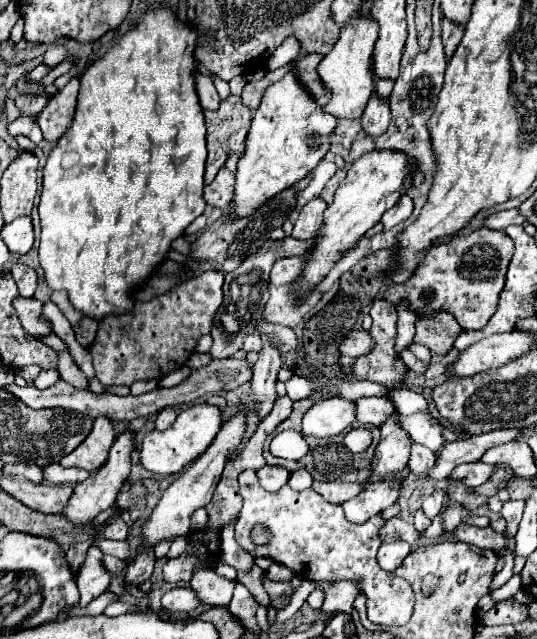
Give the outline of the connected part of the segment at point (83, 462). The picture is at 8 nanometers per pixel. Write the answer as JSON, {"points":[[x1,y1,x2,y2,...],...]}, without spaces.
{"points":[[98,416,90,436,72,454,62,458,60,464,66,468,76,466,88,472,96,472,108,460,108,450,112,448,114,438,116,438,116,432,114,432,112,420]]}

